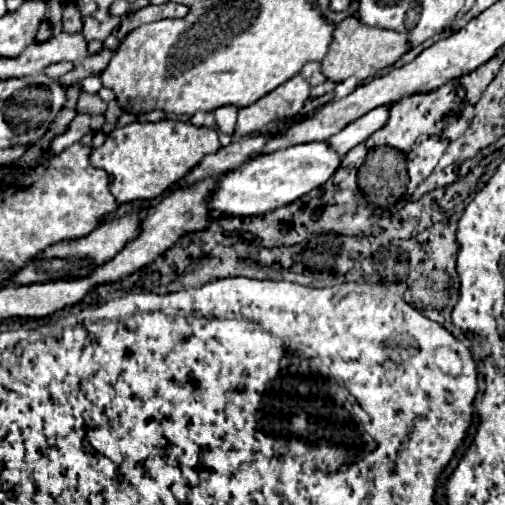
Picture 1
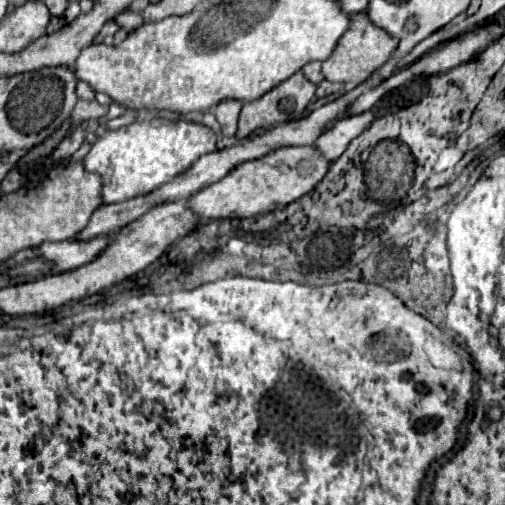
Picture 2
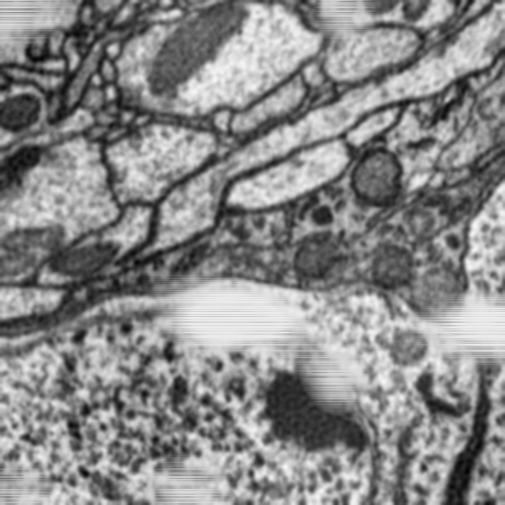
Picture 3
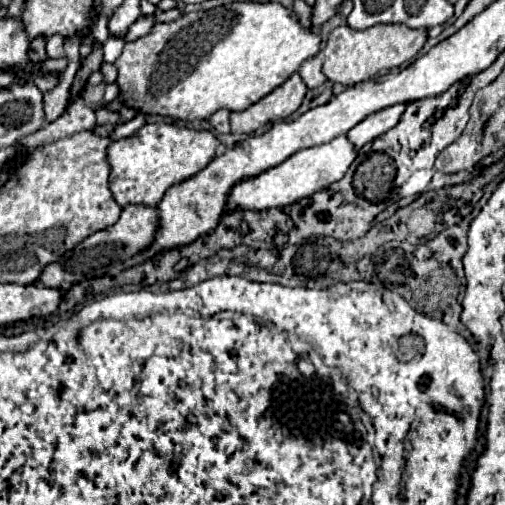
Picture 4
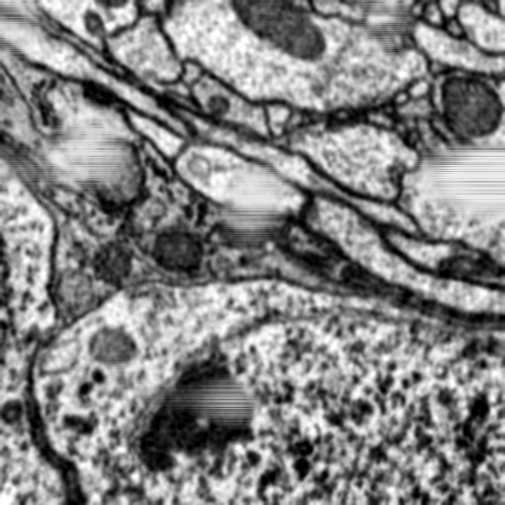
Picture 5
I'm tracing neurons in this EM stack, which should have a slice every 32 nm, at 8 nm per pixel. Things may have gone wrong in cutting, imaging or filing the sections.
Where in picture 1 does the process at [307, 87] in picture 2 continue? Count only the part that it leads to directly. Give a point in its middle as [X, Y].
[286, 103]

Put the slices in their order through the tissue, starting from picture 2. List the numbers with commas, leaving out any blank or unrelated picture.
2, 5, 1, 3, 4

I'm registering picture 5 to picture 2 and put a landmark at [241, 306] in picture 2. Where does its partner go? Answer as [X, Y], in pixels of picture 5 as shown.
[263, 306]

